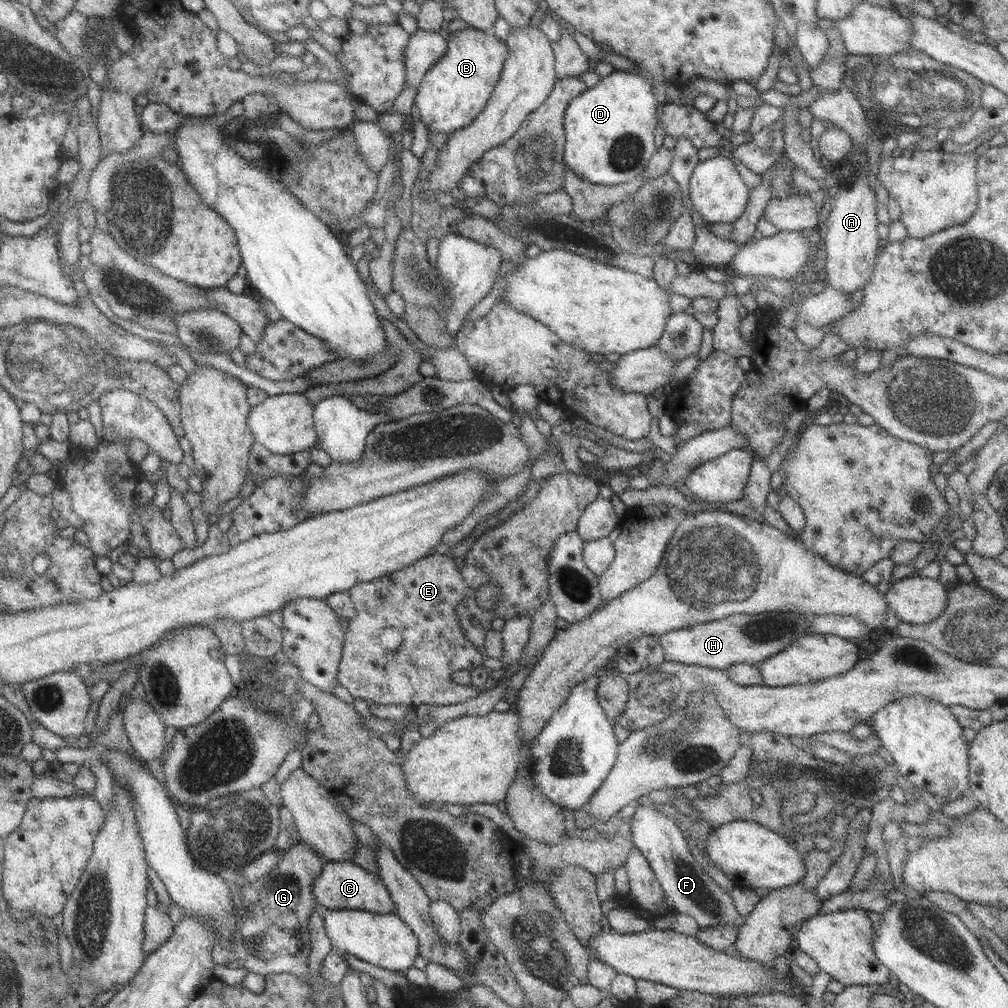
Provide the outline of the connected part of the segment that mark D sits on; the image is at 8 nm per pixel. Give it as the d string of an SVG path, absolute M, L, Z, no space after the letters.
M605 69L598 84L575 96L565 110L563 162L578 176L594 184L629 183L642 174L657 151L654 138L659 107L646 77Z

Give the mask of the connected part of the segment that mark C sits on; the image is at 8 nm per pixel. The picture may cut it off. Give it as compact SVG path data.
M342 860L326 863L322 872L315 878L311 889L315 901L322 909L352 909L396 914L394 901L380 876L368 872L352 861Z

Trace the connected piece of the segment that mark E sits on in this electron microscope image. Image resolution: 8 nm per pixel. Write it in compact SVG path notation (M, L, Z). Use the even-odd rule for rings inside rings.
M439 553L425 556L424 558L418 559L414 564L407 566L406 568L398 569L396 572L381 576L380 578L371 580L370 582L363 582L355 584L350 590L348 590L351 598L351 602L356 608L356 615L349 620L349 627L345 632L345 639L343 644L343 653L341 661L338 667L337 682L343 686L352 697L358 697L366 699L371 704L403 704L417 706L419 704L431 704L433 706L448 706L450 704L460 704L466 700L476 698L481 694L481 690L474 685L460 685L456 684L452 680L454 672L458 672L458 669L474 669L478 668L478 665L484 664L484 651L474 648L474 645L467 641L465 632L462 632L460 625L458 624L456 617L456 608L462 604L462 600L466 600L475 594L475 591L466 586L466 582L460 574L459 563L455 562L452 557ZM385 628L395 628L401 632L403 636L402 646L394 652L387 651L382 646L381 634Z

